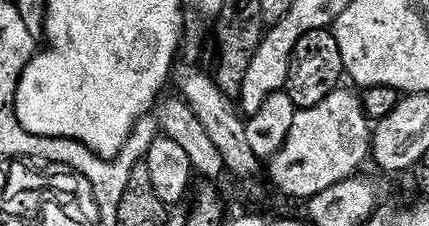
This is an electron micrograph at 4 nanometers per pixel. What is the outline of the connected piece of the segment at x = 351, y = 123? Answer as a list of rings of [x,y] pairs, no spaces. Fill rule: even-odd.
[[[339,90],[316,106],[295,111],[292,130],[288,130],[282,149],[269,161],[268,174],[286,195],[309,202],[316,194],[324,194],[328,186],[357,177],[358,167],[371,156],[372,121],[365,114],[363,101],[358,92]]]

